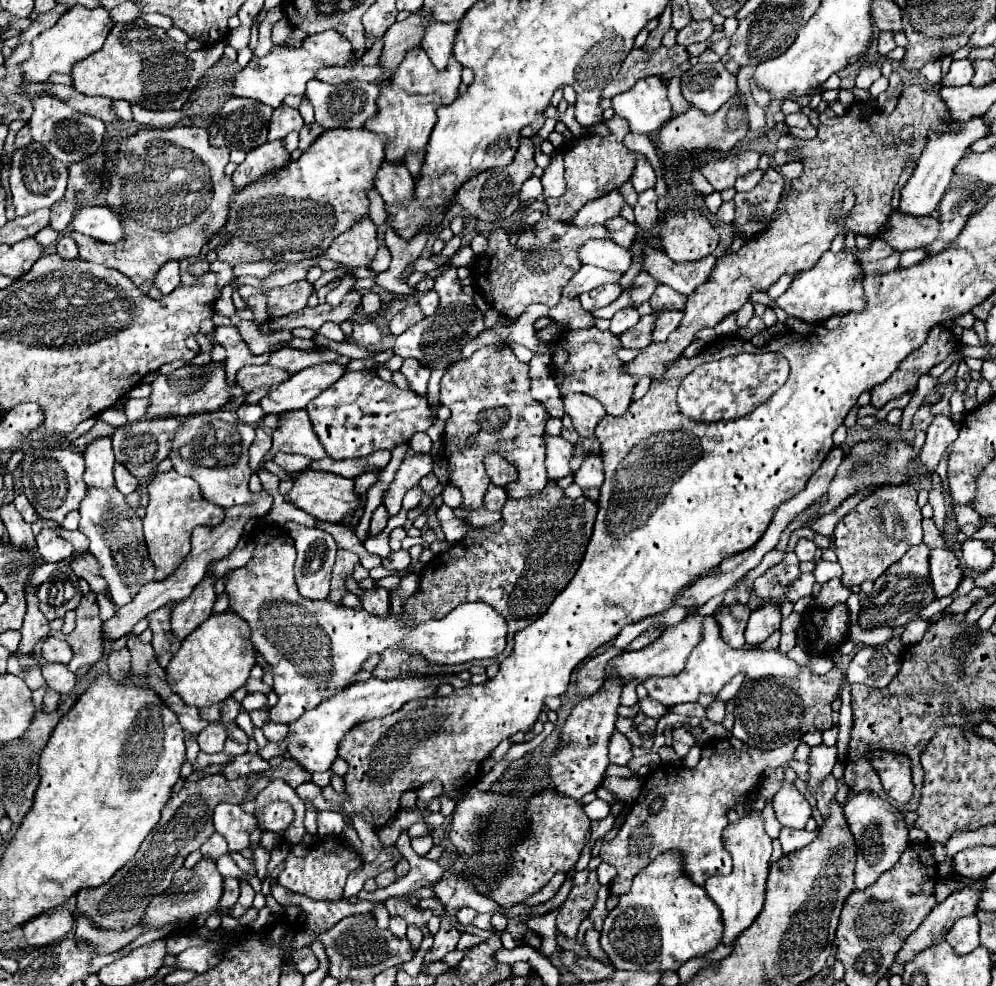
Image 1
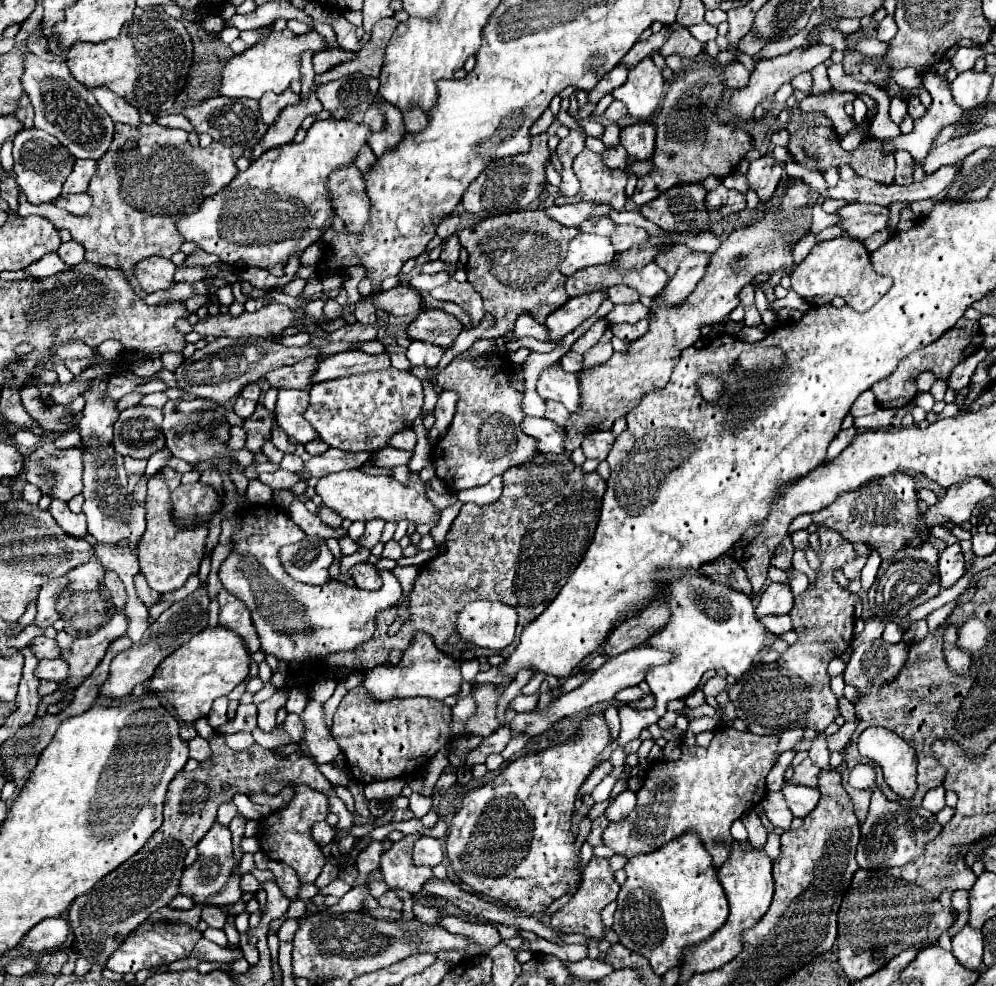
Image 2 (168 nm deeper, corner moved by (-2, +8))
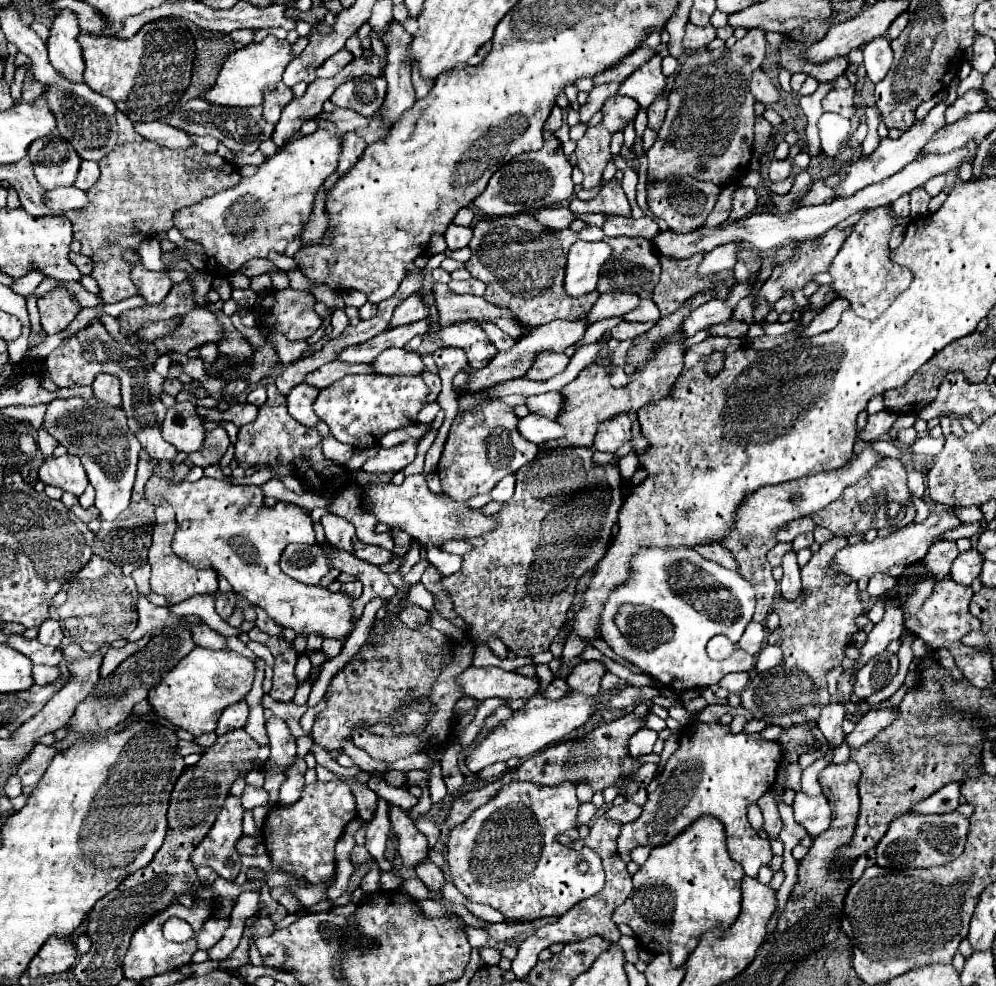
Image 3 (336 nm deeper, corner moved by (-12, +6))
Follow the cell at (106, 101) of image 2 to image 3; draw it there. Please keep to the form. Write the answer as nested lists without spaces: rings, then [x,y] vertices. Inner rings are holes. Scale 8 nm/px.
[[[149,122],[149,124],[135,124],[135,130],[151,140],[151,142],[157,142],[161,146],[167,146],[167,148],[177,148],[177,150],[187,150],[189,146],[195,146],[195,142],[191,140],[191,136],[183,130],[177,130],[177,128],[171,128],[169,124],[165,122]]]

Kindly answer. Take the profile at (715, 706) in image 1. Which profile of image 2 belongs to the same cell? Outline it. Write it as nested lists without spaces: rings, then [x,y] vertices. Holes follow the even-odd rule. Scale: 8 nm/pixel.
[[[713,676],[711,680],[707,680],[707,682],[705,682],[703,692],[705,692],[705,696],[709,698],[709,696],[717,696],[717,694],[719,694],[719,692],[723,692],[725,688],[727,688],[725,678],[721,678],[721,676]]]

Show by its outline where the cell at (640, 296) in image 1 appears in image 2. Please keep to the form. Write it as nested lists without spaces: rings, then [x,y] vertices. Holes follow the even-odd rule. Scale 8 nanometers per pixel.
[[[625,284],[611,286],[607,292],[609,292],[609,300],[615,302],[615,304],[639,302],[639,292],[635,292],[635,288],[629,288],[629,286],[625,286]]]

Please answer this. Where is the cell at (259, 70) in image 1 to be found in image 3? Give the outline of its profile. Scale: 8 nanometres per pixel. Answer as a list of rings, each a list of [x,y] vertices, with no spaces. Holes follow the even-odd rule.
[[[267,36],[261,42],[251,42],[249,46],[235,50],[233,54],[227,56],[215,84],[207,92],[203,92],[199,98],[211,104],[229,106],[229,108],[261,106],[263,88],[271,84],[279,84],[281,74],[291,60],[293,60],[293,54],[291,54],[291,44],[287,40],[277,40],[275,36]]]

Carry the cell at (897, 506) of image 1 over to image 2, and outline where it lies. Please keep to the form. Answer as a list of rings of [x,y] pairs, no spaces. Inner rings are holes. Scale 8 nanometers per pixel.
[[[903,472],[869,480],[863,484],[863,488],[841,494],[829,508],[815,512],[813,522],[839,532],[851,544],[867,544],[869,548],[877,550],[883,560],[887,560],[919,536],[917,528],[921,526],[921,512],[917,508],[917,484],[909,474]]]

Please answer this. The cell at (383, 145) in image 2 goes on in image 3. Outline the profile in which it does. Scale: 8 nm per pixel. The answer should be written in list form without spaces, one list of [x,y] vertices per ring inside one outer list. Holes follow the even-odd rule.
[[[393,22],[393,26],[389,26],[381,40],[387,48],[385,80],[389,84],[383,104],[383,118],[393,124],[395,120],[399,120],[405,108],[411,108],[415,104],[415,90],[409,70],[409,42],[413,40],[413,36],[399,22]]]

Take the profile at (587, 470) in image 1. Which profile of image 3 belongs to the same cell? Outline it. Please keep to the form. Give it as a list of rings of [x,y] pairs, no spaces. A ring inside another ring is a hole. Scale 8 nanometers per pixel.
[[[617,414],[609,422],[601,422],[595,436],[595,450],[617,452],[623,442],[631,440],[631,420],[627,414]]]

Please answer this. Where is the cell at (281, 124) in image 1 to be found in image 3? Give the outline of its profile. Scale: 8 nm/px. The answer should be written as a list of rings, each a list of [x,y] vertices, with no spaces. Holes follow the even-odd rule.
[[[285,84],[277,86],[277,90],[265,90],[265,102],[263,102],[263,118],[271,124],[279,122],[281,110],[287,102],[293,100],[293,92],[291,88],[287,88]]]

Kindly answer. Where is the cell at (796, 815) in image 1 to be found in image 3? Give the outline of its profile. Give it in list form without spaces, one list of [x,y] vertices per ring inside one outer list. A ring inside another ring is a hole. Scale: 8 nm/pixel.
[[[797,792],[795,802],[793,802],[793,810],[795,810],[795,820],[813,838],[819,836],[821,832],[825,832],[831,824],[831,808],[829,808],[823,794],[811,798],[811,796],[805,796],[803,792]]]

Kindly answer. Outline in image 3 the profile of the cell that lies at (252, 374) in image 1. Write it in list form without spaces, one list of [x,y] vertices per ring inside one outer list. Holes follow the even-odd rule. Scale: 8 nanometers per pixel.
[[[337,360],[337,362],[325,364],[319,370],[315,370],[313,374],[309,374],[305,378],[305,382],[323,390],[323,388],[331,386],[335,380],[343,378],[345,374],[369,374],[369,372],[373,372],[373,366],[369,366],[369,364],[347,364],[347,362]]]

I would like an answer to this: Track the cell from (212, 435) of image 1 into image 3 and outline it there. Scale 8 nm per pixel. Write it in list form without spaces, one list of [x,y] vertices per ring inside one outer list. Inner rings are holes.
[[[189,402],[177,404],[167,410],[165,420],[161,424],[161,436],[173,444],[179,452],[195,452],[201,448],[205,430],[205,420],[195,414],[195,406]]]

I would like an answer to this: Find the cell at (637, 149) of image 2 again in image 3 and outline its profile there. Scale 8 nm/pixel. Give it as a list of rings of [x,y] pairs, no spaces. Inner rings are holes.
[[[661,94],[661,98],[657,98],[657,102],[653,102],[653,106],[647,108],[647,116],[649,116],[649,128],[653,130],[659,130],[663,118],[665,118],[665,112],[667,112],[667,94]]]

